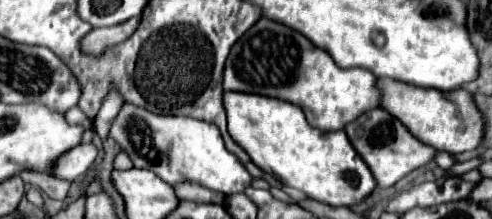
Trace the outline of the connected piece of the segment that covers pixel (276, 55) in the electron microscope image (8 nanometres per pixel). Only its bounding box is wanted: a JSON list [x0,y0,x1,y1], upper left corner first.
[224,19,380,131]

